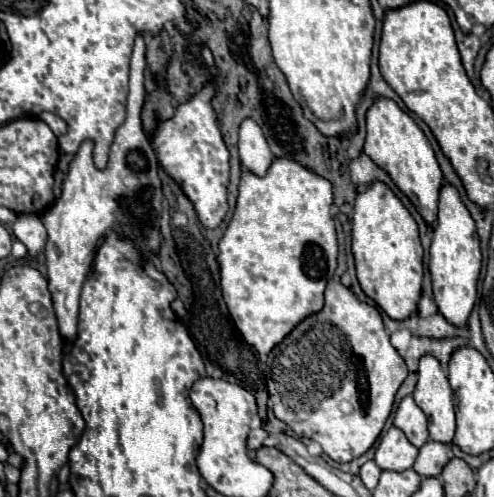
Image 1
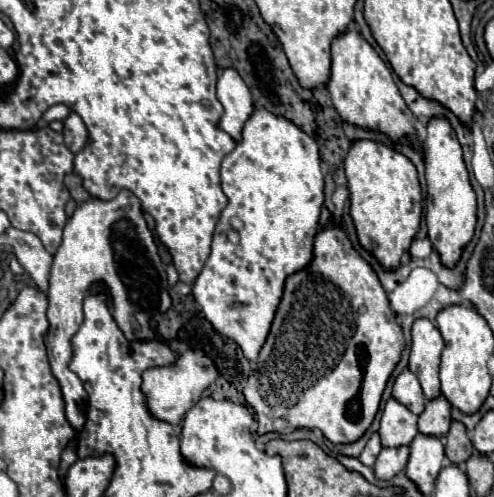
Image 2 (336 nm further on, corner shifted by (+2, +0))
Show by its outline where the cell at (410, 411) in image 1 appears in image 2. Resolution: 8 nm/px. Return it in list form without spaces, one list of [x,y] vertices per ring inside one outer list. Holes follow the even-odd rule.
[[[404,369],[398,379],[394,381],[394,391],[392,395],[402,403],[406,405],[412,413],[420,415],[424,411],[424,405],[426,405],[426,397],[422,393],[422,387],[416,379],[416,375],[410,371],[410,369]]]

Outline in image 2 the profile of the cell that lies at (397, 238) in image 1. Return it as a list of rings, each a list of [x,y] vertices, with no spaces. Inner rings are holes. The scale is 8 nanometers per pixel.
[[[360,139],[352,143],[344,159],[344,169],[352,201],[350,215],[354,219],[360,245],[370,249],[384,269],[396,269],[402,253],[416,237],[422,217],[422,189],[414,163],[384,143]]]

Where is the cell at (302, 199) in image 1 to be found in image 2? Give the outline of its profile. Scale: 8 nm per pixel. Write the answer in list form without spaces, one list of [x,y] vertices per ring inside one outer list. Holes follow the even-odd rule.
[[[258,107],[252,111],[250,119],[246,121],[244,129],[242,129],[242,139],[236,143],[236,147],[222,159],[222,169],[220,169],[220,175],[222,175],[222,191],[226,193],[228,197],[228,205],[224,207],[222,215],[220,215],[220,221],[216,225],[216,231],[214,231],[214,239],[212,239],[212,253],[202,269],[202,273],[198,275],[194,287],[192,287],[192,295],[194,295],[194,301],[202,307],[202,315],[206,317],[206,321],[210,321],[210,325],[222,335],[222,337],[228,337],[232,341],[236,341],[244,353],[244,357],[250,361],[250,363],[257,362],[260,353],[260,347],[264,345],[264,339],[270,331],[270,325],[272,325],[272,319],[274,319],[274,313],[276,313],[276,307],[280,303],[280,291],[284,291],[284,279],[300,269],[304,269],[310,261],[312,261],[312,243],[314,243],[314,235],[318,233],[318,219],[320,219],[320,207],[324,203],[324,175],[320,171],[320,153],[318,153],[318,145],[316,141],[304,133],[300,127],[296,127],[290,119],[284,119],[282,115],[272,115],[270,111],[264,111],[264,107]]]

